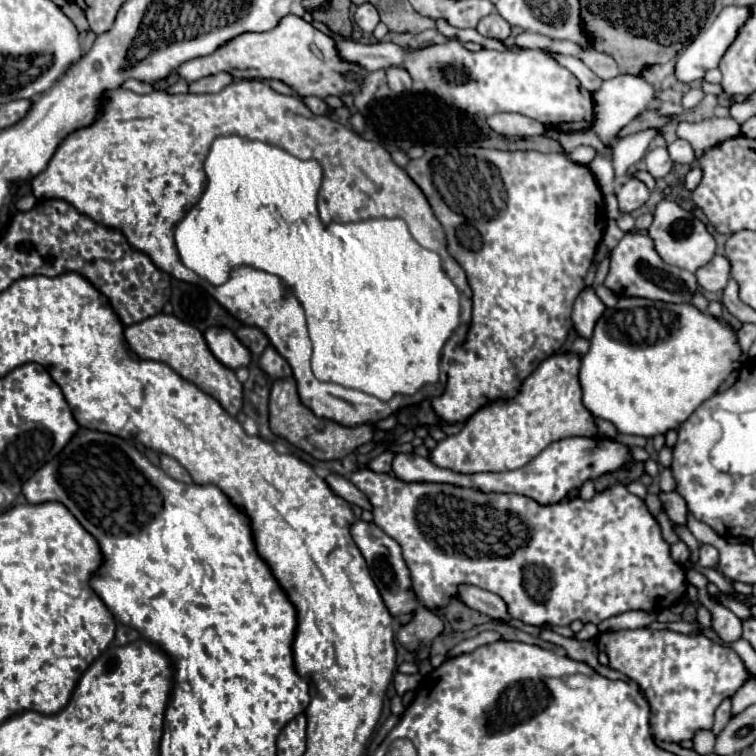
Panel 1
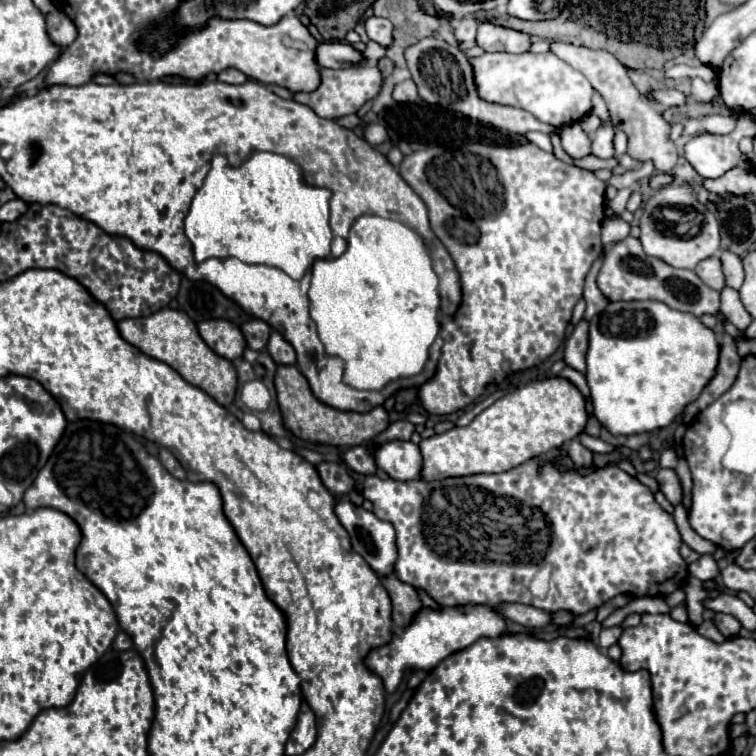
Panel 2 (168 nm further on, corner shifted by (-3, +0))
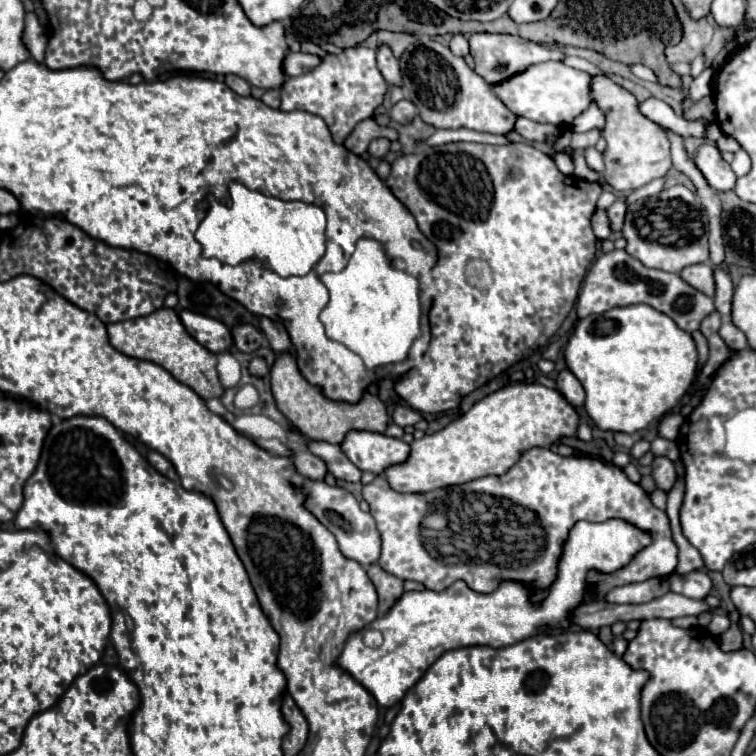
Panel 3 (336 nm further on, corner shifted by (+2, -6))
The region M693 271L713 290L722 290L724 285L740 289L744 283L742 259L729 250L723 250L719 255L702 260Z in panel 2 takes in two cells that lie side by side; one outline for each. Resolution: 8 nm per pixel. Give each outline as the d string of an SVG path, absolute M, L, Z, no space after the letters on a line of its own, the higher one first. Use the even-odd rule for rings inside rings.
M723 250L719 253L722 263L722 271L726 279L726 285L730 288L740 289L744 283L745 273L743 270L742 259L738 255Z
M719 255L712 256L702 260L695 268L694 273L698 275L698 278L713 288L713 290L722 290L726 285L726 279L724 272L722 271L722 263Z

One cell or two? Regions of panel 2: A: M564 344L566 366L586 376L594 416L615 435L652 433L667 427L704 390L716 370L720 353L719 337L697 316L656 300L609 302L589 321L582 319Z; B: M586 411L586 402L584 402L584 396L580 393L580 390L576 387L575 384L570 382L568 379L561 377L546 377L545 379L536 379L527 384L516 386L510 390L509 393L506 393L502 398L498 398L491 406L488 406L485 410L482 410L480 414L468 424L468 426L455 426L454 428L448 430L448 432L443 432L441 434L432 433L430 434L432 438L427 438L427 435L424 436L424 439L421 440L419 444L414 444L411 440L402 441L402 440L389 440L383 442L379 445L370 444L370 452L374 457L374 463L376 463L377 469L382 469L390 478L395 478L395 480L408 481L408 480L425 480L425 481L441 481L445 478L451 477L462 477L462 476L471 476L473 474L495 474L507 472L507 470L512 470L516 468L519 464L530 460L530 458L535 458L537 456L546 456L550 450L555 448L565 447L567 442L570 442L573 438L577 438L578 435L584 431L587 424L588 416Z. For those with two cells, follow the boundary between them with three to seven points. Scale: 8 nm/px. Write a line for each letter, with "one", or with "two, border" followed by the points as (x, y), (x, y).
A: two, border (589, 321), (587, 350), (584, 358), (585, 373)
B: two, border (419, 444), (418, 447), (422, 459), (419, 471), (420, 478)

